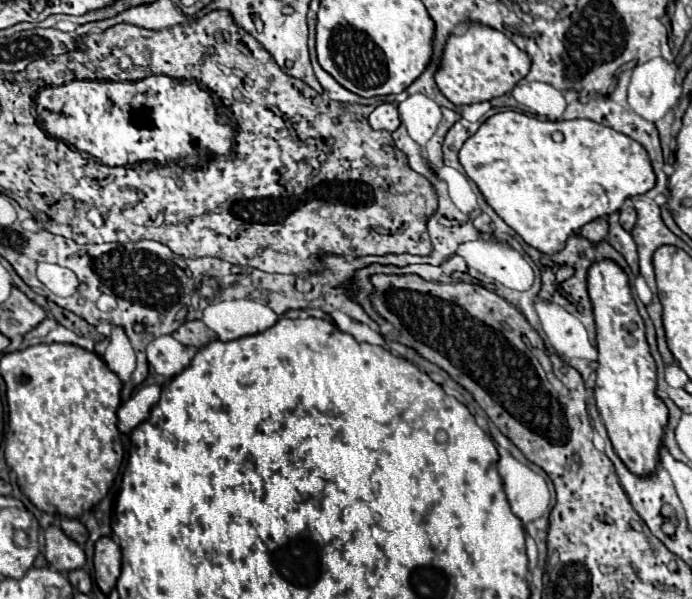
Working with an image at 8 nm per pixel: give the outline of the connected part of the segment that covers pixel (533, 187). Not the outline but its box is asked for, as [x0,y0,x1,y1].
[460,110,656,254]

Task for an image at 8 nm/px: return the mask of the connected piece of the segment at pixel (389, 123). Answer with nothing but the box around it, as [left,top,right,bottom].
[368,102,400,132]

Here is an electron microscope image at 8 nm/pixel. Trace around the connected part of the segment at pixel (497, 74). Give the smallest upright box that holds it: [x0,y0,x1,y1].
[434,22,530,106]

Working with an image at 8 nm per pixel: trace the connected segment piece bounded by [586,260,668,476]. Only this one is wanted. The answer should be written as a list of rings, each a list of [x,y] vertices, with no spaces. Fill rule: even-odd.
[[[614,260],[590,264],[586,282],[596,322],[596,406],[616,454],[632,472],[644,476],[658,464],[658,448],[668,420],[668,408],[656,396],[656,364],[646,342],[644,320],[632,298],[628,274]]]

